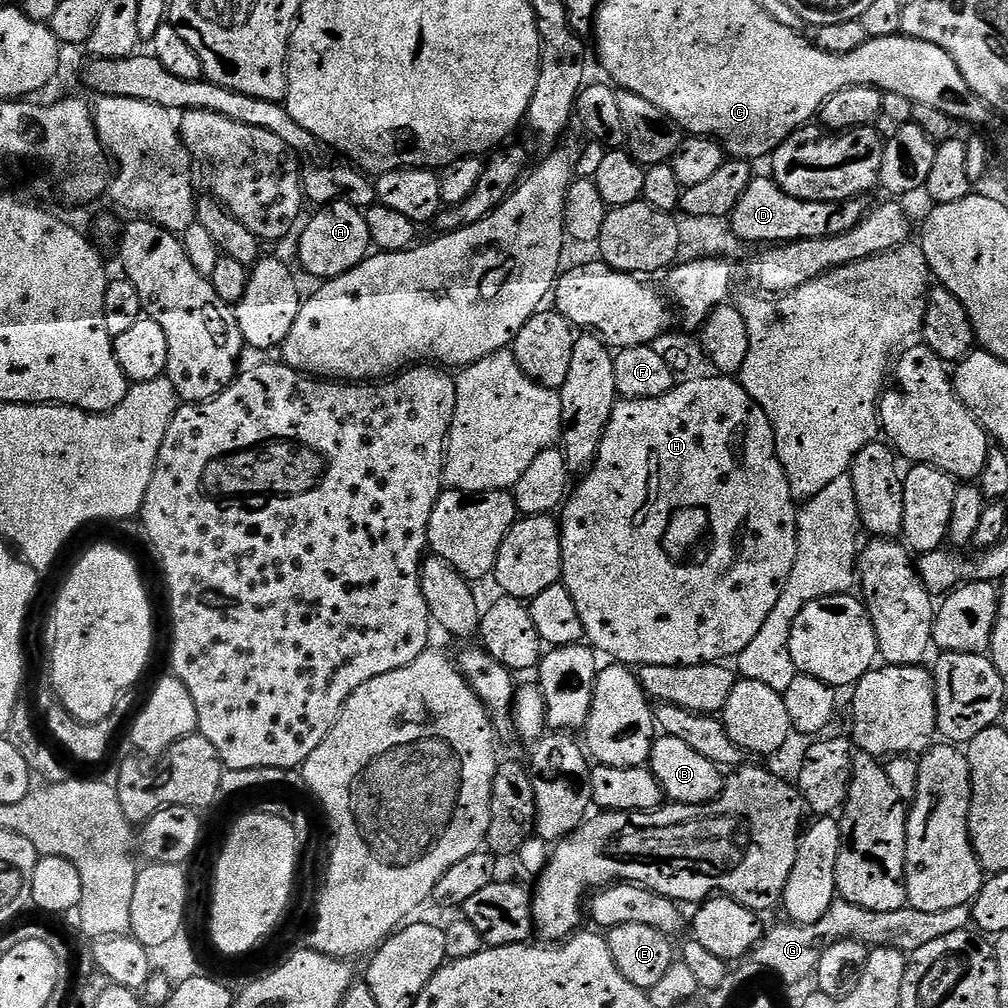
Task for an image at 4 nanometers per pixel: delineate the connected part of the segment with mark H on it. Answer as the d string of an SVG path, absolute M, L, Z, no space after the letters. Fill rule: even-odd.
M711 374L712 376L700 376L697 380L688 380L677 383L672 391L662 394L658 398L642 398L641 400L617 399L614 410L610 414L610 422L602 434L602 442L598 446L598 454L595 462L587 472L579 477L580 485L571 489L570 495L563 505L562 513L558 523L560 525L560 537L562 538L562 574L561 581L566 590L570 590L570 598L574 598L574 606L578 609L578 618L582 618L584 635L587 643L597 653L605 652L609 661L625 666L694 666L695 664L715 664L727 661L729 658L739 656L754 638L758 638L758 630L770 618L770 610L774 610L778 598L782 598L782 590L786 586L786 578L790 578L790 570L794 570L794 558L798 554L798 526L796 525L796 514L798 511L797 501L790 494L790 482L786 478L786 470L782 470L782 462L776 453L776 439L772 423L768 421L768 415L762 410L762 406L753 404L748 391L742 387L739 379L731 375Z

